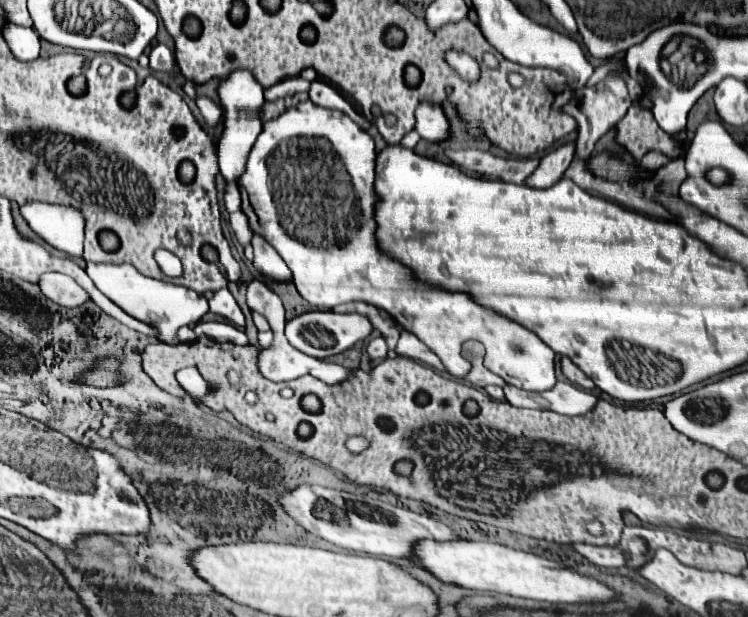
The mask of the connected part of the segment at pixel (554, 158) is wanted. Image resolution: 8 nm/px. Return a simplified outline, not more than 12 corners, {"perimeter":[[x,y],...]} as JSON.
{"perimeter":[[576,142],[544,154],[526,180],[532,188],[548,188],[560,180],[574,158]]}

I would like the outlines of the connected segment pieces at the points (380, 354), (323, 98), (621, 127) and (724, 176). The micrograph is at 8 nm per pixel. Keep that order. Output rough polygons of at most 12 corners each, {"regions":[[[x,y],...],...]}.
{"regions":[[[384,336],[374,338],[368,344],[372,360],[384,360],[388,346]],[[322,80],[310,86],[310,100],[318,106],[342,110],[360,128],[368,120],[344,100],[336,88]],[[632,104],[618,122],[618,144],[636,162],[650,150],[680,156],[650,110]],[[710,168],[706,172],[716,186],[730,184],[732,176],[722,168]]]}

